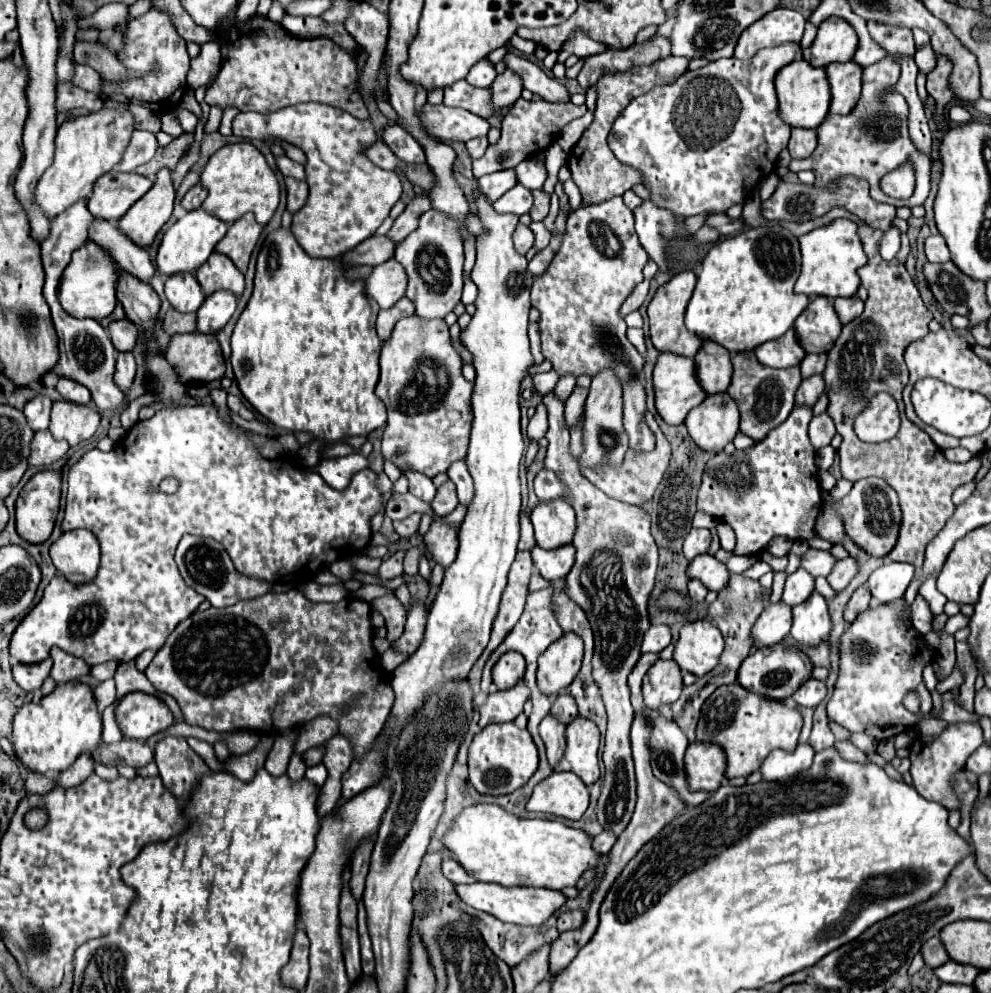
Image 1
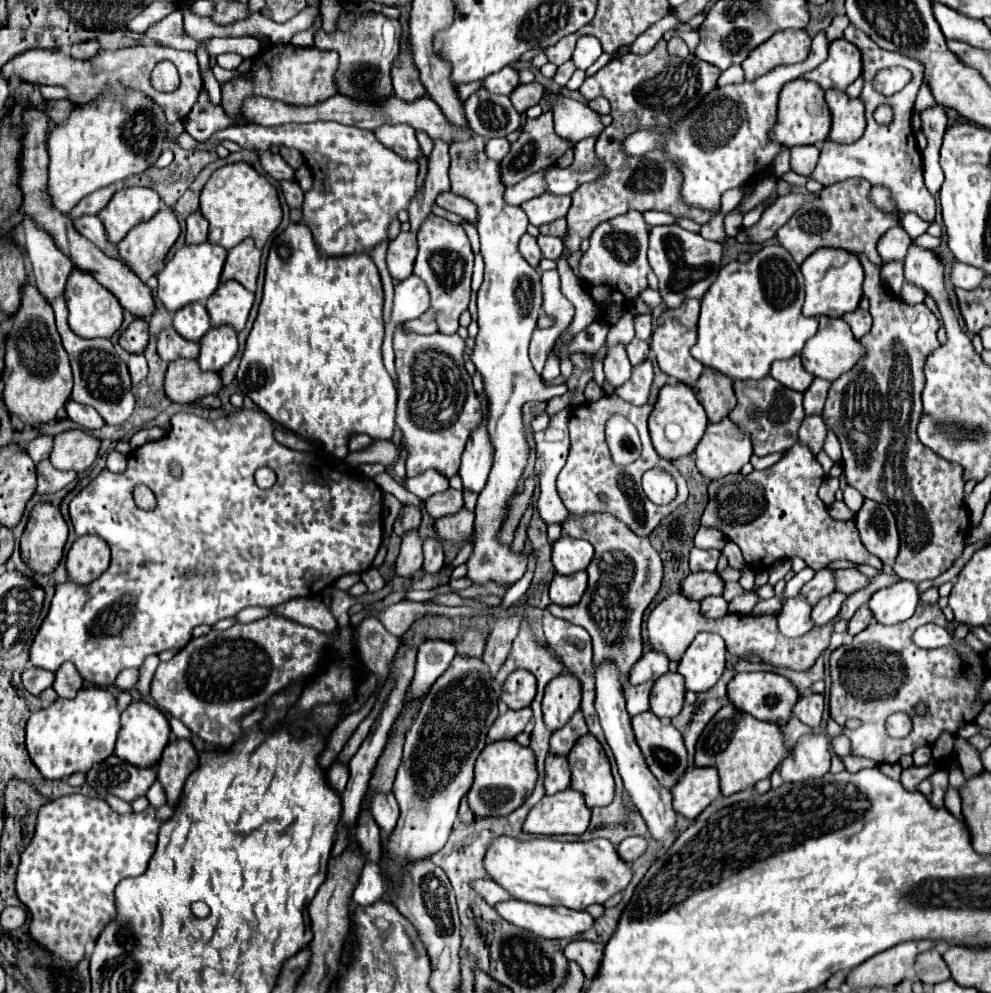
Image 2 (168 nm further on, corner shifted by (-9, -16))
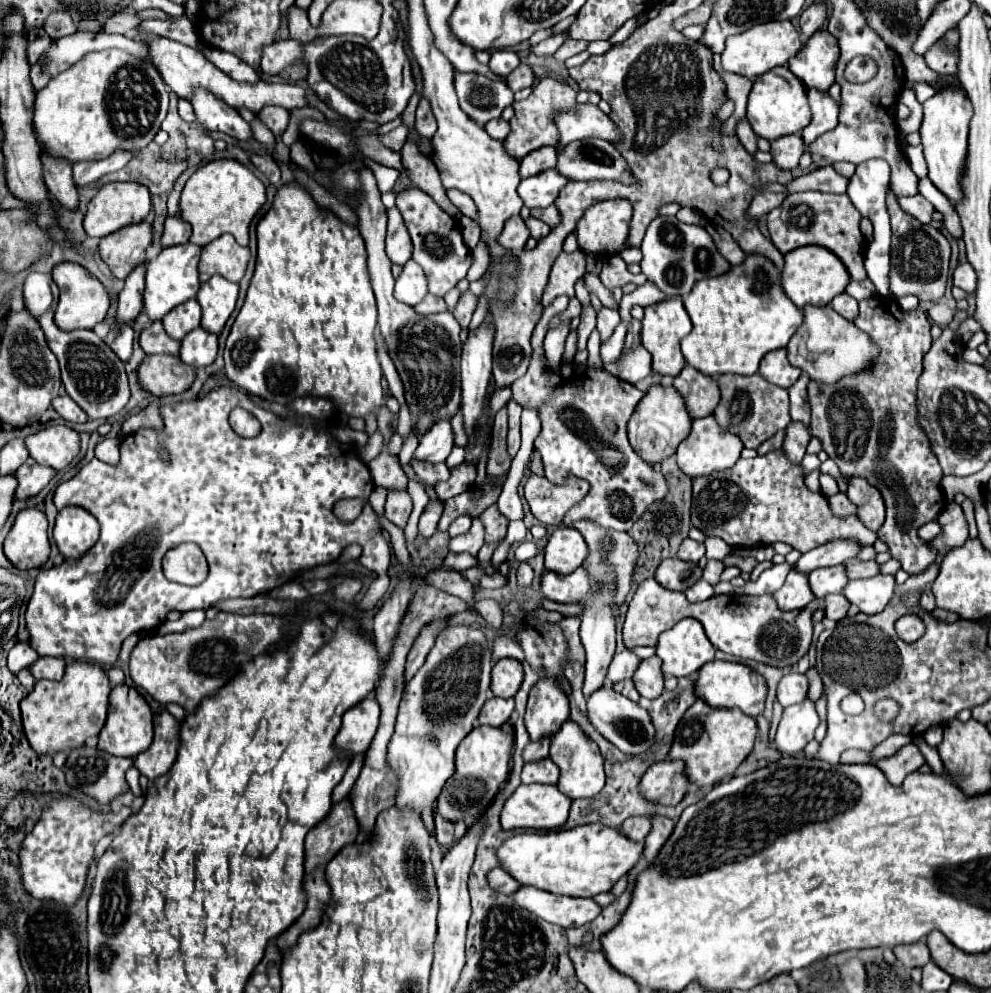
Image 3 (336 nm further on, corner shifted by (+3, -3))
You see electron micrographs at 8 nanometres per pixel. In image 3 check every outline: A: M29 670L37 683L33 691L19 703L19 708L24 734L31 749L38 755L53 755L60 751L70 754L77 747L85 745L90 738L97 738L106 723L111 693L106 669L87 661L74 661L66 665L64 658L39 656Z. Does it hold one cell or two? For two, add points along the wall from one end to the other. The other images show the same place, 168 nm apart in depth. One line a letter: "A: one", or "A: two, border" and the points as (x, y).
A: two, border (67, 665), (58, 680), (48, 678), (37, 680)

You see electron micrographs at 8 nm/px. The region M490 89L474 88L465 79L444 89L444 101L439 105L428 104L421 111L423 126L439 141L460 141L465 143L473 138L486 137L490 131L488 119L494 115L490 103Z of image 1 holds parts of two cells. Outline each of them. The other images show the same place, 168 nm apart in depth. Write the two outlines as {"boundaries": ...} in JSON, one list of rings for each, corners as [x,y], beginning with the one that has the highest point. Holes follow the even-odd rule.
{"boundaries":[[[[463,79],[444,89],[444,101],[442,103],[448,107],[468,110],[477,116],[488,119],[494,115],[490,95],[490,89],[474,88]]],[[[443,103],[426,105],[420,117],[427,132],[446,143],[465,143],[473,138],[486,137],[490,131],[486,118],[468,110],[445,106]]]]}

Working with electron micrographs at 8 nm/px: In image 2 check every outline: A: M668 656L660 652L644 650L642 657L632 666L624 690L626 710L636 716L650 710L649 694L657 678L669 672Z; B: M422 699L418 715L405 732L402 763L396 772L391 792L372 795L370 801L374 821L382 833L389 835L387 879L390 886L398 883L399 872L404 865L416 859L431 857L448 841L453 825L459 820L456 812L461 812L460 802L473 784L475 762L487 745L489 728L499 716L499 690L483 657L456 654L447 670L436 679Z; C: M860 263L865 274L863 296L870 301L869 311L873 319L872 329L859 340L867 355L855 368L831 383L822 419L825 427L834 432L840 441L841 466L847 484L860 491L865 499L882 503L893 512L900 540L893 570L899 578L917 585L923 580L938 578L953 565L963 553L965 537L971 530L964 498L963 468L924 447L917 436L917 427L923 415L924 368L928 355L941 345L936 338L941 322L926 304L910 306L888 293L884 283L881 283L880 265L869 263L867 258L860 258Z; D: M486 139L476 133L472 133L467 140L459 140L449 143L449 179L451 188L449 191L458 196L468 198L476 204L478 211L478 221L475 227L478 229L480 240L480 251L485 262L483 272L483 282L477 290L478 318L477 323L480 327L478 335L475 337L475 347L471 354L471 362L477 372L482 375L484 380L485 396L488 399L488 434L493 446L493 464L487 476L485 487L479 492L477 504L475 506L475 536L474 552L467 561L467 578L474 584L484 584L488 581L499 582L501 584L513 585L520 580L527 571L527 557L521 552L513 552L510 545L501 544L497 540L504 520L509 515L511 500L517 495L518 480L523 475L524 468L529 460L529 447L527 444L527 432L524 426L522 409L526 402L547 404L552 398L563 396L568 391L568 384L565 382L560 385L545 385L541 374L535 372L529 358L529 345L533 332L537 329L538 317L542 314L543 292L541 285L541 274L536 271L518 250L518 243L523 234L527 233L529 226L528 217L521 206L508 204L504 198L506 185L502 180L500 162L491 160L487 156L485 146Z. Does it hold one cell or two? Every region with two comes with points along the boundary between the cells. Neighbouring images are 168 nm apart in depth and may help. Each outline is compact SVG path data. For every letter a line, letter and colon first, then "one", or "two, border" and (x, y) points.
A: two, border (654, 681), (643, 681), (626, 686)
B: two, border (391, 791), (399, 807), (399, 814), (395, 826), (388, 834)
C: one
D: one

